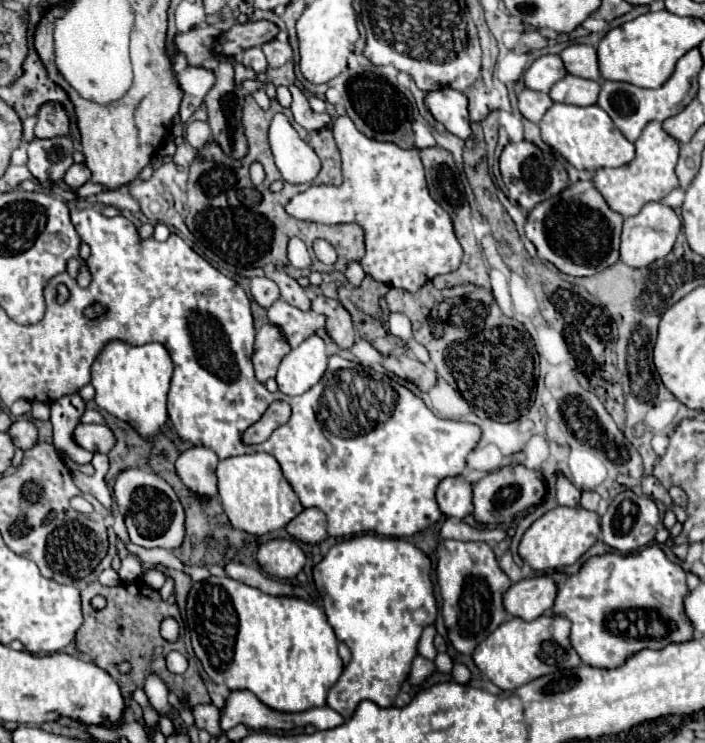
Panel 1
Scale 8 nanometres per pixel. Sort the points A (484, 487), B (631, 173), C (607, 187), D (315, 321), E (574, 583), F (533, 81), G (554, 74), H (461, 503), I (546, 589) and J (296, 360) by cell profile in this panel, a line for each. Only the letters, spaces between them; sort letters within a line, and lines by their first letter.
A
B C
D
E
F G
H
I
J

